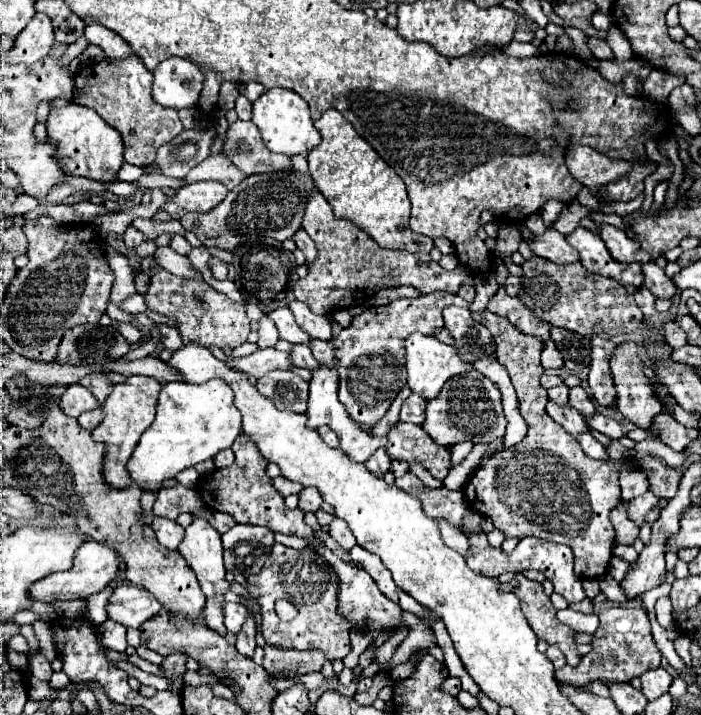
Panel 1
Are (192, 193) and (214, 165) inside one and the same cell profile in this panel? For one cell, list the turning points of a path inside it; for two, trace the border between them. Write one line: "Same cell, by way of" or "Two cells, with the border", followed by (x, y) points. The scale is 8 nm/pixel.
Two cells, with the border (184, 185), (200, 181), (217, 181), (222, 182), (228, 188), (228, 190)

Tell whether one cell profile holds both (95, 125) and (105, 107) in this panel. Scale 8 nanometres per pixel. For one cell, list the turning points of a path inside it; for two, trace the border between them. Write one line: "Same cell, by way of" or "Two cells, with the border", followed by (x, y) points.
Two cells, with the border (72, 101), (95, 110), (107, 124), (110, 124), (121, 134), (124, 144), (124, 161)

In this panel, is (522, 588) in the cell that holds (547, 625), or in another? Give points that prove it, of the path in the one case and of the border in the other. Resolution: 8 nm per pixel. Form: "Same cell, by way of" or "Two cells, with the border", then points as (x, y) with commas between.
Same cell, by way of (542, 616)

